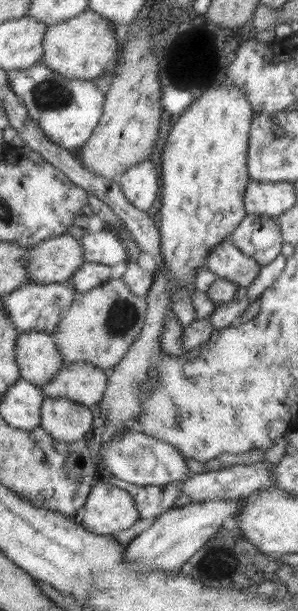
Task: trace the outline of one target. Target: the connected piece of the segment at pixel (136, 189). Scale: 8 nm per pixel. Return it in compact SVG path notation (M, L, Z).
M151 160L142 161L117 178L124 197L138 209L147 212L158 197L158 173Z

